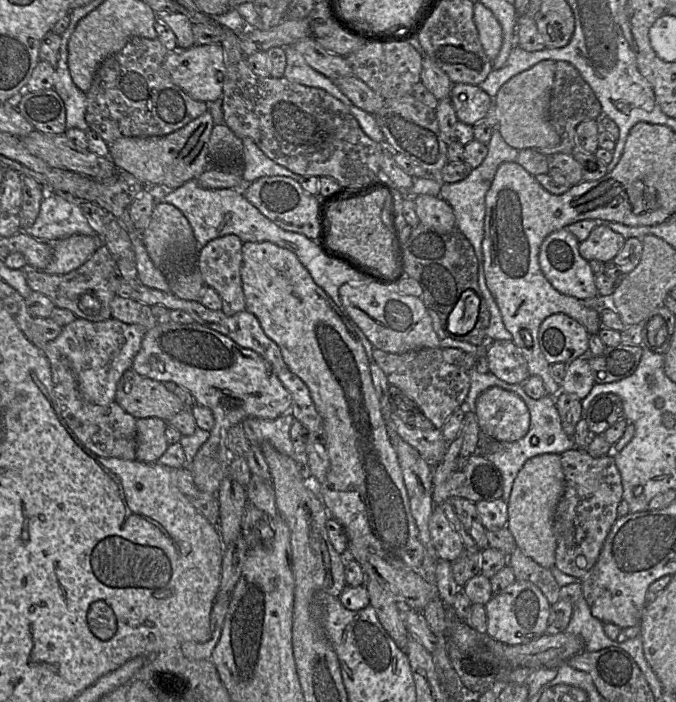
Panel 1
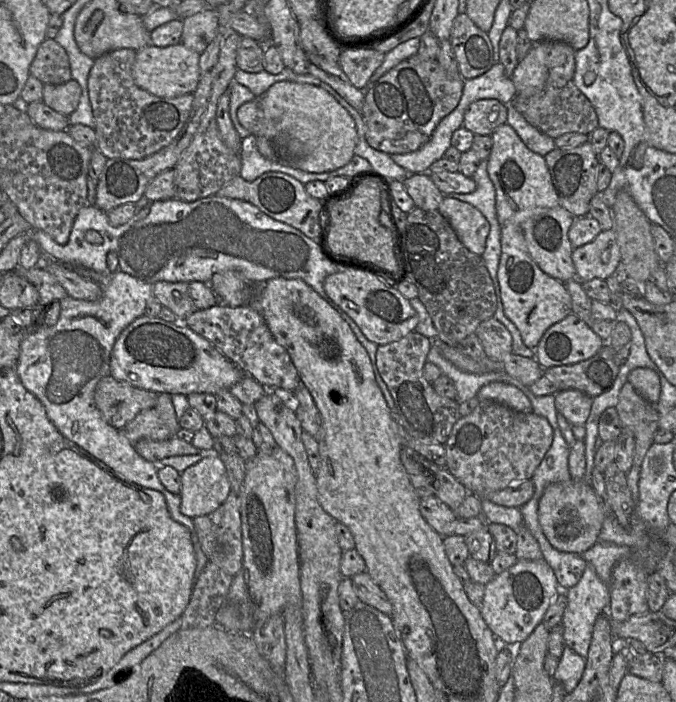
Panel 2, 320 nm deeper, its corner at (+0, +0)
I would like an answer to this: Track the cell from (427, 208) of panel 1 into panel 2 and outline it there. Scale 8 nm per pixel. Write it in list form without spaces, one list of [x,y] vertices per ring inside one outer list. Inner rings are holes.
[[[426,173],[408,174],[404,187],[416,207],[423,210],[438,210],[444,194]]]

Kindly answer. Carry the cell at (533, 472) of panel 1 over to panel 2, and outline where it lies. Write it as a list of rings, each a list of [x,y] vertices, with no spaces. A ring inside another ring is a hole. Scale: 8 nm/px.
[[[584,480],[549,484],[539,500],[541,529],[551,546],[560,552],[582,554],[587,551],[598,541],[605,517],[592,486]]]

